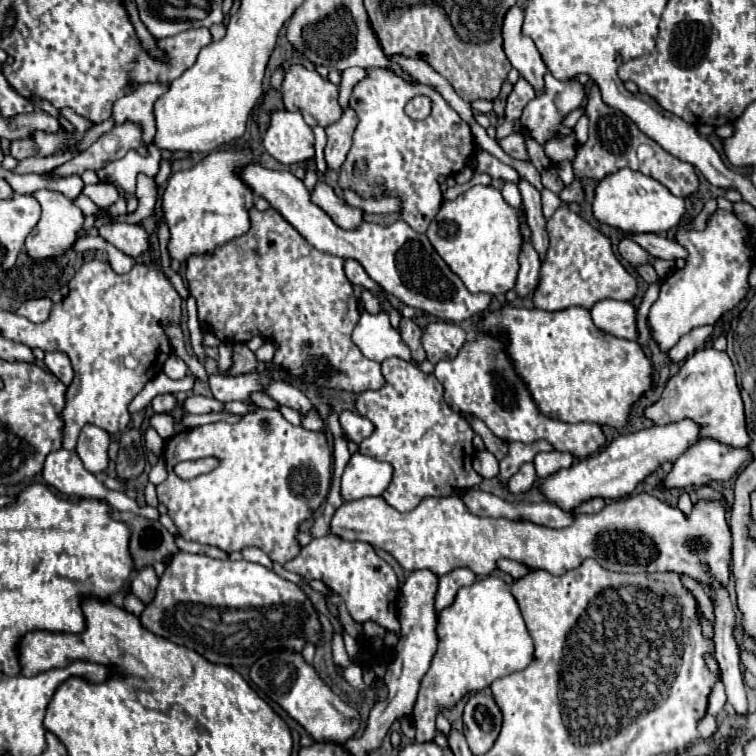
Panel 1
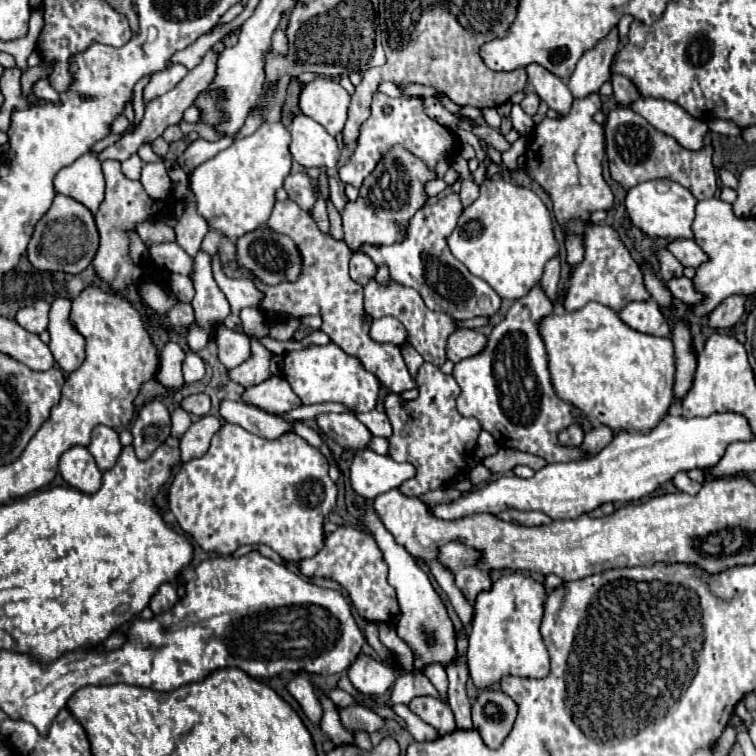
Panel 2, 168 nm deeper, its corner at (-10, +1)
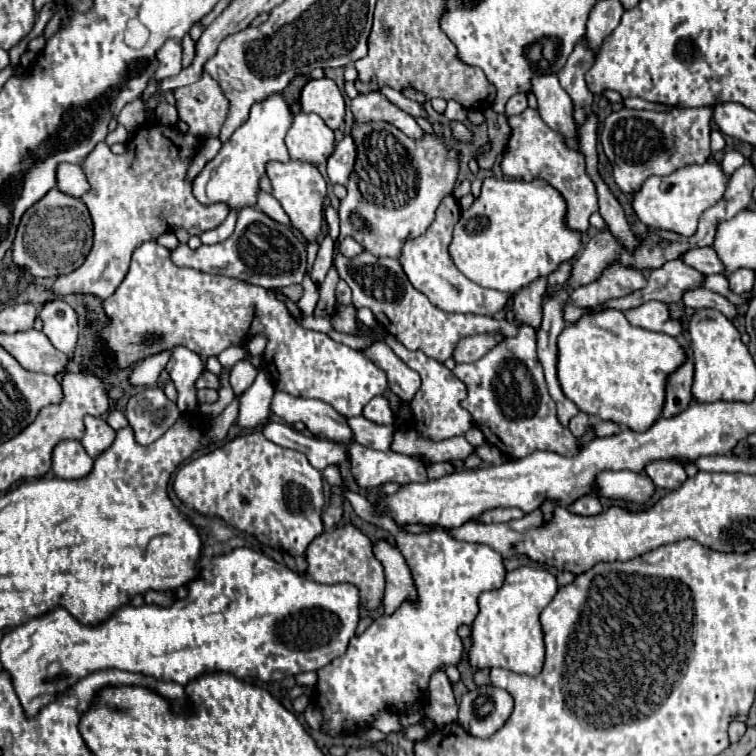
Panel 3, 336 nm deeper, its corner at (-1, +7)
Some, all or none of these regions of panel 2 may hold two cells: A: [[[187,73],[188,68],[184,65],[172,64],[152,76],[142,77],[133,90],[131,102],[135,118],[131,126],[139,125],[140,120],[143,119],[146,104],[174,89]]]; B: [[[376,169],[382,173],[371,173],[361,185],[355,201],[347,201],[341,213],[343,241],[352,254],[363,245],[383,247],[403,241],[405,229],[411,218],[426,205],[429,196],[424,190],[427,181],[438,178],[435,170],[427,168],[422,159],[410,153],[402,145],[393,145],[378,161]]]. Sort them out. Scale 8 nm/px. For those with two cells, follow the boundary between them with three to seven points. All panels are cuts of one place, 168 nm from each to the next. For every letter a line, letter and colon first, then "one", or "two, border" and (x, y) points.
A: two, border (149, 76), (148, 82), (142, 89), (142, 98), (145, 104)
B: one

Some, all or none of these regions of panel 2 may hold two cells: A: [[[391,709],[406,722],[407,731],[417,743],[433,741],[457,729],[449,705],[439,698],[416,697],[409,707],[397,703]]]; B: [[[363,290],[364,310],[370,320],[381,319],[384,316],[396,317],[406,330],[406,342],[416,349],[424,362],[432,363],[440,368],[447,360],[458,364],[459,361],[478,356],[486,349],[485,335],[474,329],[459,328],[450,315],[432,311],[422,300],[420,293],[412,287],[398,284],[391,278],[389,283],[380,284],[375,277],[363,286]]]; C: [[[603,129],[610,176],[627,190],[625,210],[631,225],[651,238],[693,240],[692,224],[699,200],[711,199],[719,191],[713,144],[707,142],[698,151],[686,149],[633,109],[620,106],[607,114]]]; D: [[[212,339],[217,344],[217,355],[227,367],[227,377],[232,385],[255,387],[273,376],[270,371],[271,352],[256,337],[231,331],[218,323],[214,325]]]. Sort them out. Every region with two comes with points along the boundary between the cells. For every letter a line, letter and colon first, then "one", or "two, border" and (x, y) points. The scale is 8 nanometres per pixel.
A: two, border (408, 708), (430, 724), (439, 735)
B: two, border (458, 327), (447, 338), (447, 359)
C: two, border (626, 189), (643, 180), (669, 178), (685, 186), (699, 199)
D: two, border (251, 337), (250, 356), (240, 364), (227, 368)

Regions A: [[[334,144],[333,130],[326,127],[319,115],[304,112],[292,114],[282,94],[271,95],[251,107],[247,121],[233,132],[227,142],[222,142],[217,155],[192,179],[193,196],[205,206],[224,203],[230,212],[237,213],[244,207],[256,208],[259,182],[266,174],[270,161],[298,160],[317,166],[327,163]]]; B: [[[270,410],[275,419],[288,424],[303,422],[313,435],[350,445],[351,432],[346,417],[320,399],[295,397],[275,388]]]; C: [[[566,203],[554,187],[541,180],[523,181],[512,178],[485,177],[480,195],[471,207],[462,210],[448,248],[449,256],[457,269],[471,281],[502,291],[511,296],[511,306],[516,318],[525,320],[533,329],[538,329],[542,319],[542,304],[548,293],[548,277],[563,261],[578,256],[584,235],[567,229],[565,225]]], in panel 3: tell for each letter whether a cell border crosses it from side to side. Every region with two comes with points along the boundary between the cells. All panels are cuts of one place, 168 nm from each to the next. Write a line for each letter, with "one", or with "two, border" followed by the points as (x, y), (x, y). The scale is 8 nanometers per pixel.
A: two, border (294, 114), (290, 127), (283, 139), (290, 159)
B: one
C: two, border (545, 278), (538, 276), (521, 286), (511, 296)

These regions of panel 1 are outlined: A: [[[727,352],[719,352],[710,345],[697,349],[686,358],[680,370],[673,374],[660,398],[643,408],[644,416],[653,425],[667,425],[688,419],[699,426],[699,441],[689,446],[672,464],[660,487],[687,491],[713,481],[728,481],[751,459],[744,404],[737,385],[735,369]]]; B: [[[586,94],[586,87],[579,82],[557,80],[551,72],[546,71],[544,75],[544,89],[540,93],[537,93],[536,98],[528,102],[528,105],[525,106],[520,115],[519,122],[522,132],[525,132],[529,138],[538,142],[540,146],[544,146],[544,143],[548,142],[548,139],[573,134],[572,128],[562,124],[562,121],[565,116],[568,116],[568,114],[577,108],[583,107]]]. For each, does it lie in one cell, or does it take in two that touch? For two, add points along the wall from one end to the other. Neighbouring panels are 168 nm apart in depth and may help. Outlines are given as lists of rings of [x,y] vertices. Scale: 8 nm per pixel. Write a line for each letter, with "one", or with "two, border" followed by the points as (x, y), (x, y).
A: two, border (699, 439), (711, 437), (726, 445), (739, 448), (746, 447), (748, 449)
B: one

